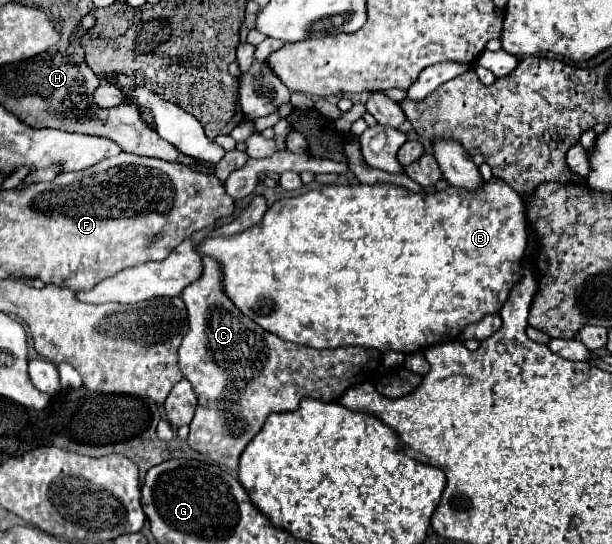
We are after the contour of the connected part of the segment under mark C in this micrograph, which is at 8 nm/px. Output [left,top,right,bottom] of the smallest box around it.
[179,257,381,471]

